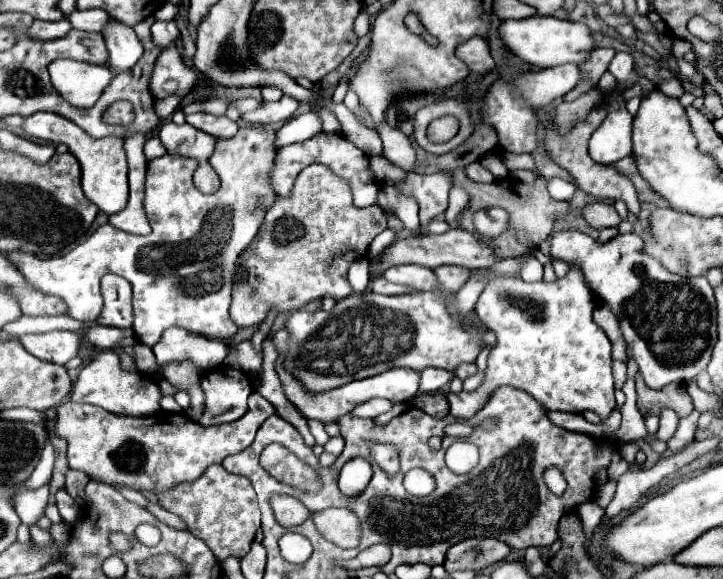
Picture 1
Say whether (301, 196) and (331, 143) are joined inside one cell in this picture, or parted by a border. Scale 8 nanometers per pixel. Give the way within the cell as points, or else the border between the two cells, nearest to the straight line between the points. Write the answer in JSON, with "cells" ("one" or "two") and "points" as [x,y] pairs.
{"cells":"two","points":[[277,196],[285,197],[291,195],[296,177],[306,167],[313,164],[328,166],[338,177],[344,178],[344,181],[348,182],[351,190]]}

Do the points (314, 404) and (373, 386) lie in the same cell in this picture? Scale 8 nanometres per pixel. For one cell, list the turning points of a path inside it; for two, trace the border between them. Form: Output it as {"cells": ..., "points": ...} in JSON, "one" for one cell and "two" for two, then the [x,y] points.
{"cells":"one","points":[[343,395]]}

